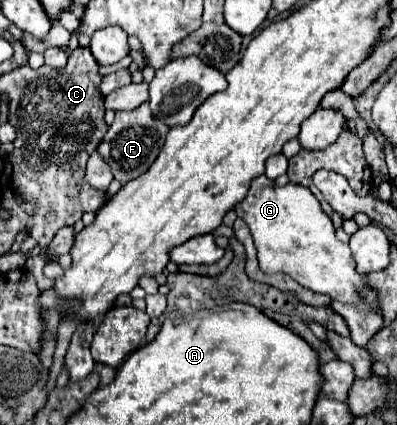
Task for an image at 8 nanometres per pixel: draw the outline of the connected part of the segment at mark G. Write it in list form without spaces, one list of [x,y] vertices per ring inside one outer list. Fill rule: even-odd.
[[[257,176],[251,182],[247,198],[237,204],[235,212],[247,222],[253,234],[259,268],[263,272],[289,274],[301,286],[327,294],[331,300],[343,304],[365,302],[373,312],[381,312],[379,294],[369,286],[367,274],[357,272],[349,246],[335,238],[335,228],[329,216],[323,212],[319,200],[309,188],[291,182],[279,188],[267,176]]]

